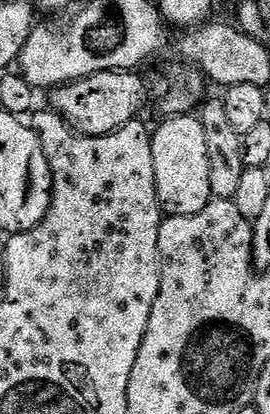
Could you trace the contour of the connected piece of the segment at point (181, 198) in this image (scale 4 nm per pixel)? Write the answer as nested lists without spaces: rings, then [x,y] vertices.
[[[169,115],[152,132],[154,182],[161,209],[167,215],[198,214],[214,198],[210,190],[210,154],[206,154],[206,130],[195,115]]]

